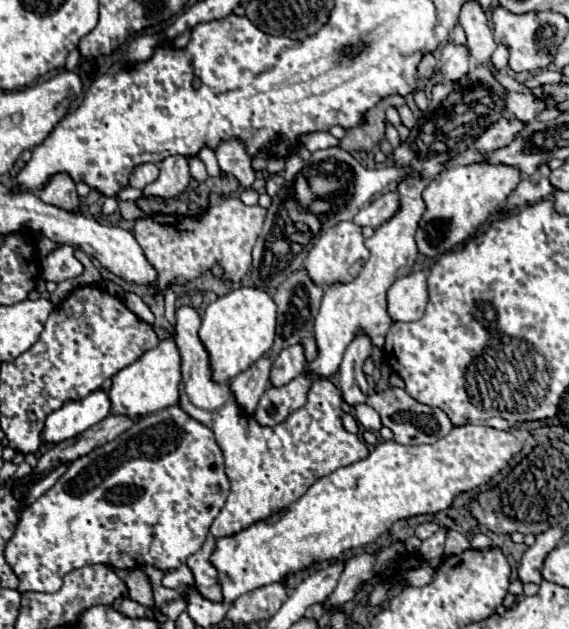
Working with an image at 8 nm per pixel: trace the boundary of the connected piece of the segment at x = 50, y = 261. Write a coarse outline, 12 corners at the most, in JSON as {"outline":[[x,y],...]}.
{"outline":[[62,245],[42,259],[42,279],[60,283],[82,273]]}

